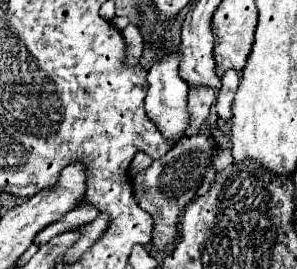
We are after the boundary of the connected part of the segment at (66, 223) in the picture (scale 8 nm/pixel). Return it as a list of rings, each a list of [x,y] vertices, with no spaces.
[[[81,203],[79,207],[75,207],[75,209],[71,209],[69,213],[65,213],[63,219],[59,219],[59,221],[51,223],[49,227],[45,227],[45,229],[35,237],[35,243],[37,243],[37,245],[45,245],[49,239],[53,239],[55,235],[59,235],[61,231],[69,231],[69,229],[73,229],[73,227],[77,229],[77,227],[81,227],[81,225],[87,225],[87,223],[93,221],[97,215],[99,215],[99,211],[97,211],[93,205]]]

